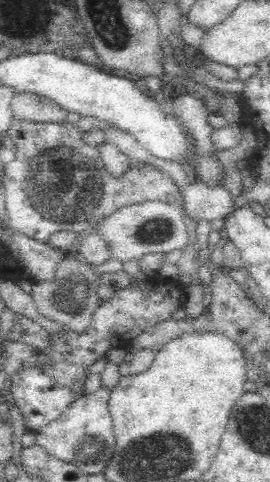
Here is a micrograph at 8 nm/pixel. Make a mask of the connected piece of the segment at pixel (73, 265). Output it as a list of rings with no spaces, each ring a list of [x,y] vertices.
[[[74,248],[72,251],[64,253],[53,276],[55,279],[51,279],[51,281],[32,282],[31,294],[38,312],[71,331],[85,331],[90,324],[93,312],[100,304],[97,296],[97,285],[99,285],[101,273],[95,269],[93,263],[89,263]]]

